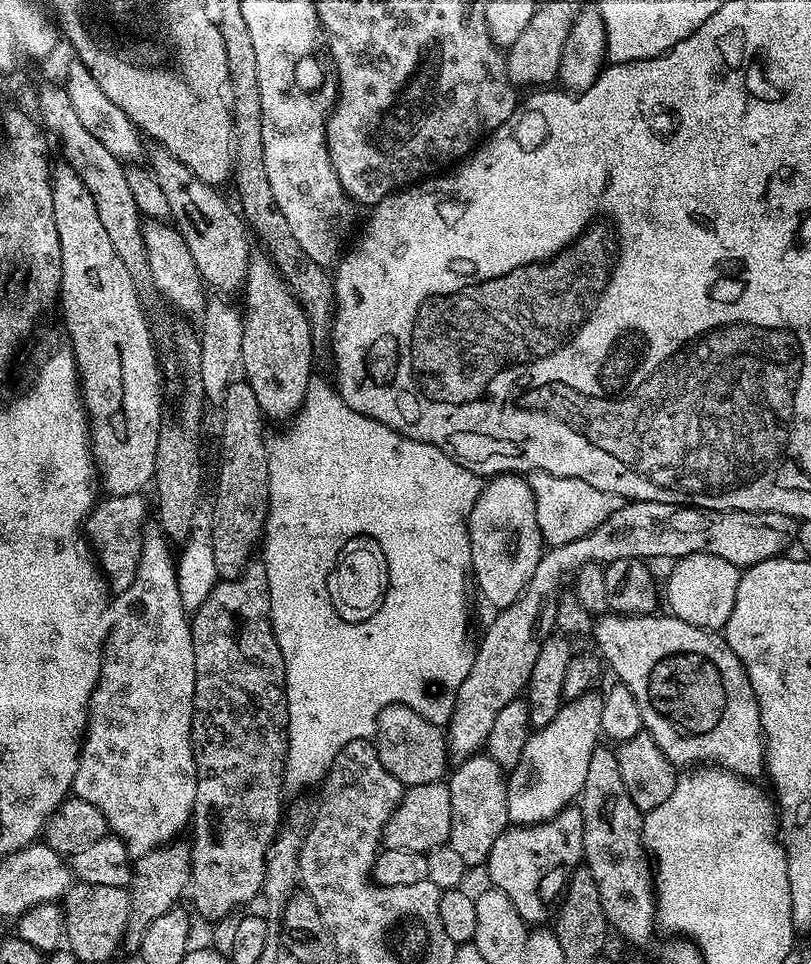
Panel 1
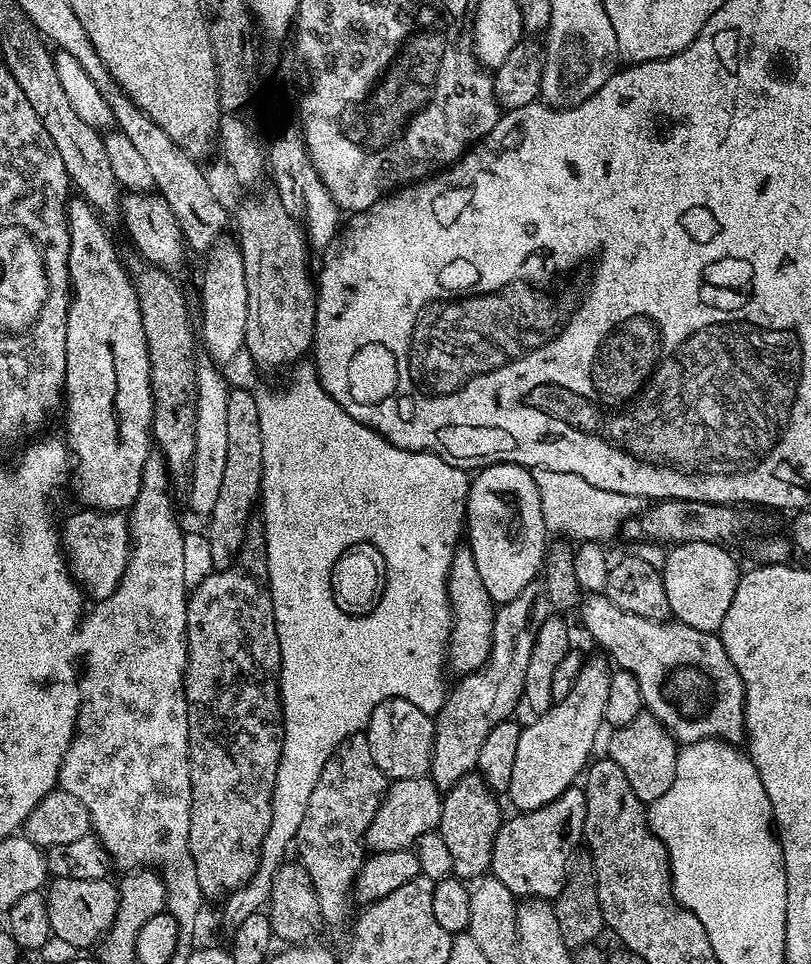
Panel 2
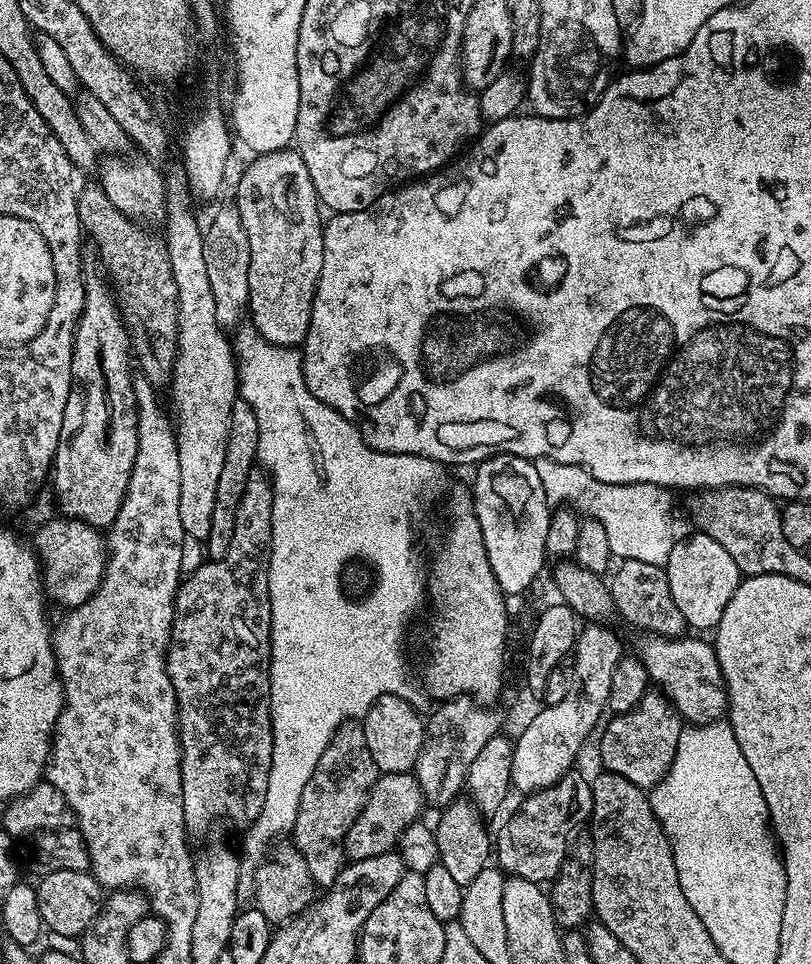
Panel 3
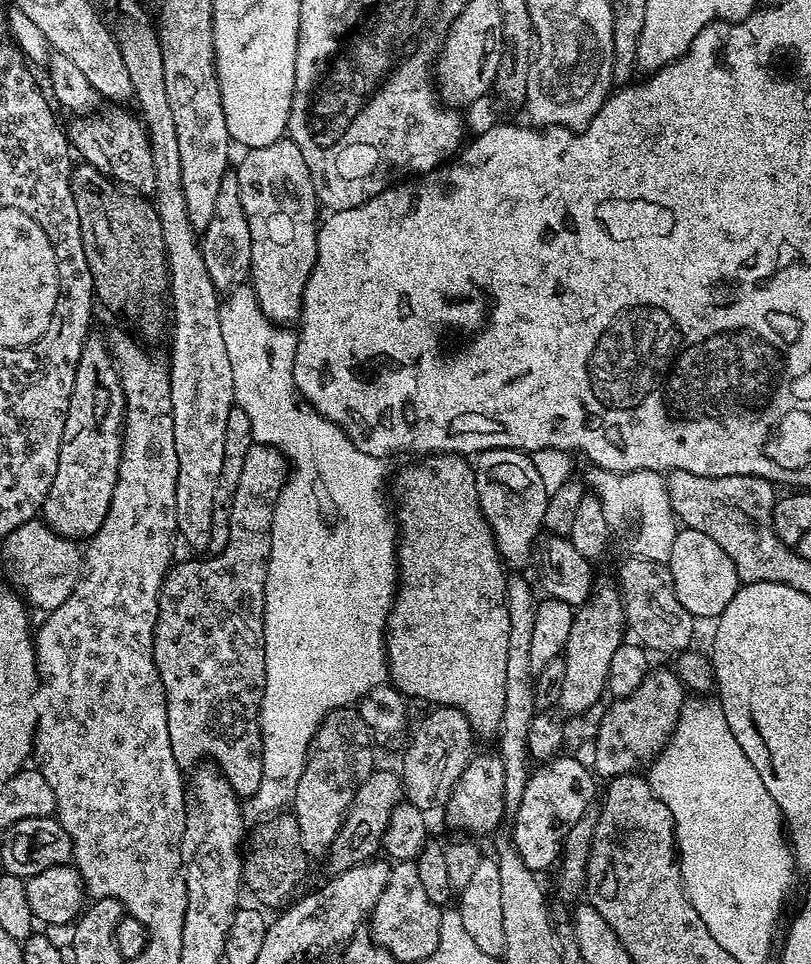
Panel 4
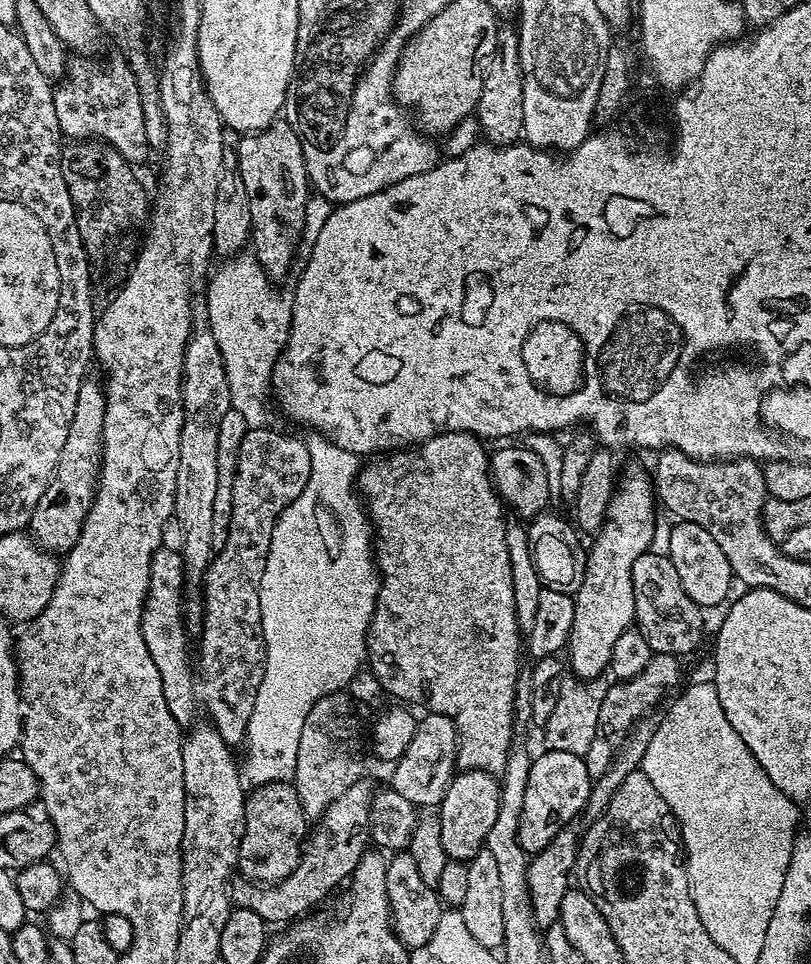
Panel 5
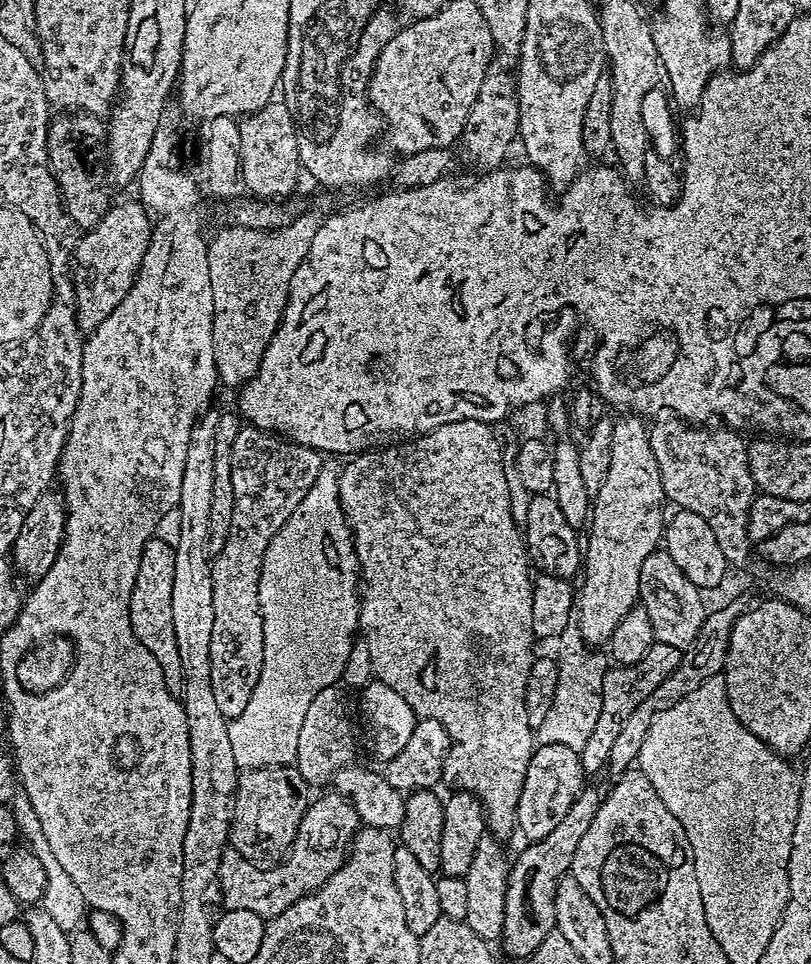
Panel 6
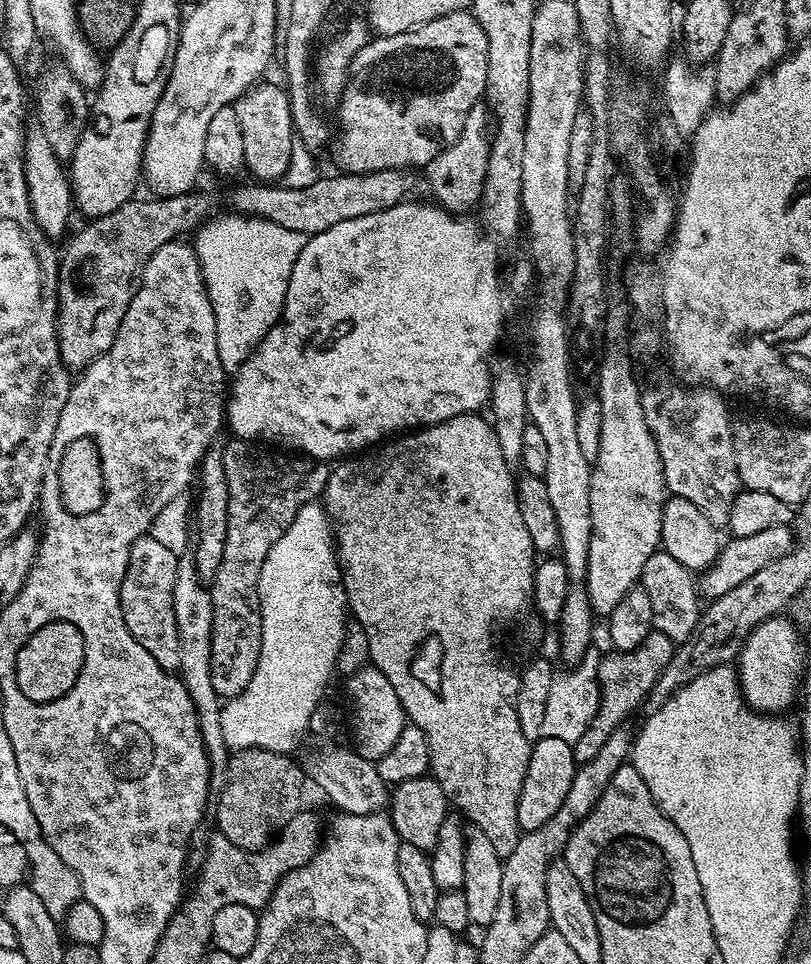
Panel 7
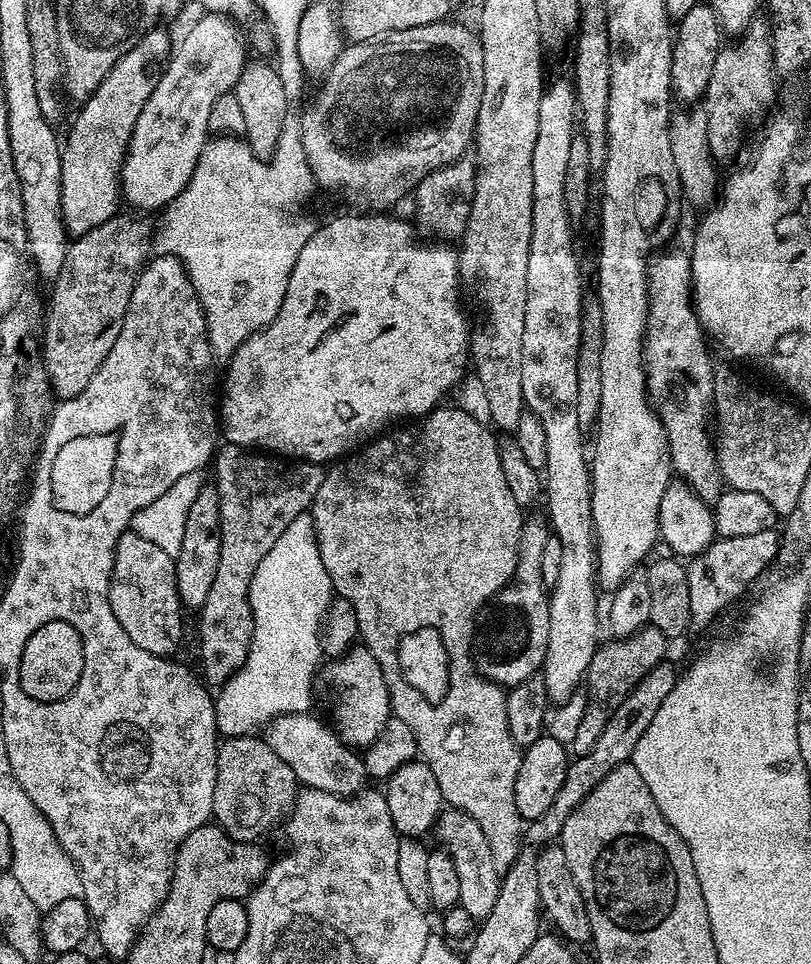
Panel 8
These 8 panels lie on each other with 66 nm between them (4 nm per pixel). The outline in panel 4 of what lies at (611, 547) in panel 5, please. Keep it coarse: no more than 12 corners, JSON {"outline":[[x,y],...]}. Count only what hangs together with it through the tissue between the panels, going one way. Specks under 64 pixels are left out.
{"outline":[[620,589],[575,609],[562,659],[561,709],[601,702],[625,643]]}

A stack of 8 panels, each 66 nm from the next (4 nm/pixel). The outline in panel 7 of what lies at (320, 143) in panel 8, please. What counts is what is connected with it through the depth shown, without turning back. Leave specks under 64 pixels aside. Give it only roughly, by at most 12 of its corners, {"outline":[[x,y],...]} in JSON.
{"outline":[[471,11],[369,39],[344,174],[423,169],[488,86]]}

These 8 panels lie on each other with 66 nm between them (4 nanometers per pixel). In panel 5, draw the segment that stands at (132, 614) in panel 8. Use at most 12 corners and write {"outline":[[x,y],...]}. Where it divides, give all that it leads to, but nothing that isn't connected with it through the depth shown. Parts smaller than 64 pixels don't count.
{"outline":[[183,555],[150,562],[140,625],[162,694],[181,726],[195,718]]}

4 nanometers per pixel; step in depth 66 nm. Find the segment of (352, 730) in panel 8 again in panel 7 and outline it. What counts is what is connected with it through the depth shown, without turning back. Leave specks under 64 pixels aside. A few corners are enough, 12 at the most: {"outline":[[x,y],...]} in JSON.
{"outline":[[375,666],[347,677],[357,756],[381,760],[406,717]]}

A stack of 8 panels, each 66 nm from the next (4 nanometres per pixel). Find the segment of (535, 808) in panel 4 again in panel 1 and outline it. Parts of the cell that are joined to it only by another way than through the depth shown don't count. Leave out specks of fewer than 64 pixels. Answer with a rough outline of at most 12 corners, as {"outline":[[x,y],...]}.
{"outline":[[569,806],[505,828],[491,887],[525,922],[544,922],[583,859],[584,819]]}

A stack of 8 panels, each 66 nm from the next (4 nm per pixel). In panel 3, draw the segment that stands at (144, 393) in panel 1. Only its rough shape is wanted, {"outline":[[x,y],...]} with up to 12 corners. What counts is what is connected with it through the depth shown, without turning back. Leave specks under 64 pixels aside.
{"outline":[[84,281],[54,461],[65,517],[107,530],[140,413],[128,330]]}

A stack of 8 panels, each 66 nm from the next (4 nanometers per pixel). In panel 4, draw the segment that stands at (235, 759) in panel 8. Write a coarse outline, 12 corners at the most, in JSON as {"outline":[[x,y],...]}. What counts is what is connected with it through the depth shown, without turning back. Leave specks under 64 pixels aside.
{"outline":[[295,815],[248,840],[245,889],[261,907],[287,905],[310,858]]}

